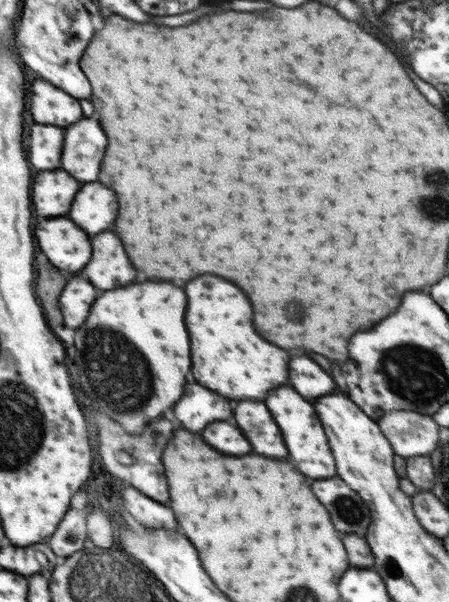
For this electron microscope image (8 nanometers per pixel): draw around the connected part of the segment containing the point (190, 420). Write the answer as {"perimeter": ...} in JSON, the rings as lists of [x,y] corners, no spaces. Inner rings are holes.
{"perimeter":[[[191,384],[191,390],[183,394],[183,402],[175,404],[175,416],[181,426],[187,426],[187,430],[195,432],[201,432],[215,420],[227,420],[235,424],[229,400],[199,384]]]}

